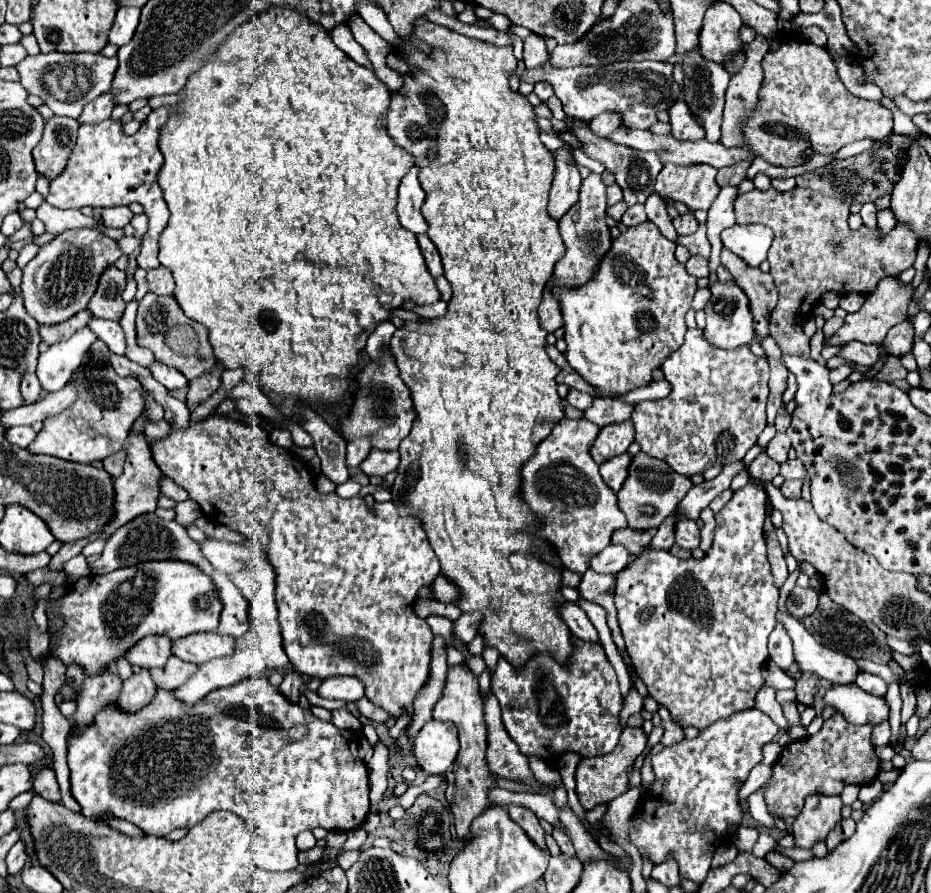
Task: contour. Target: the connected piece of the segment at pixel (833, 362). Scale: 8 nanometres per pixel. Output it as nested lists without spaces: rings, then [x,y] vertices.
[[[850,342],[834,358],[828,360],[828,368],[836,368],[838,366],[838,356],[844,358],[844,360],[852,360],[852,362],[856,362],[860,366],[872,368],[880,360],[880,346],[862,344],[862,342]]]

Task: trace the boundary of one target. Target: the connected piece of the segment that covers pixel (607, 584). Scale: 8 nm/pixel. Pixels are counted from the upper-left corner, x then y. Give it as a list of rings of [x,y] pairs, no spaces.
[[[588,570],[578,586],[580,594],[594,602],[594,604],[600,604],[606,612],[608,612],[608,626],[612,630],[612,638],[618,646],[618,650],[624,650],[624,640],[622,640],[622,634],[620,634],[620,628],[618,628],[618,620],[616,620],[616,608],[614,608],[614,598],[610,594],[610,590],[614,588],[614,576],[606,574],[596,574],[592,570]]]

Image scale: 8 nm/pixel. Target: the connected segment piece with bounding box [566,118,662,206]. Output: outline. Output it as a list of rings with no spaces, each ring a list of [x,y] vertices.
[[[566,118],[566,122],[570,126],[570,134],[574,134],[582,142],[582,152],[586,156],[602,162],[606,166],[606,170],[610,170],[616,176],[616,182],[624,190],[624,202],[628,206],[644,204],[646,198],[654,192],[652,186],[656,182],[658,172],[662,170],[662,162],[656,158],[656,152],[640,152],[640,150],[622,146],[622,144],[616,144],[610,140],[600,140],[600,138],[596,138],[596,134],[592,134],[590,126],[582,118]]]

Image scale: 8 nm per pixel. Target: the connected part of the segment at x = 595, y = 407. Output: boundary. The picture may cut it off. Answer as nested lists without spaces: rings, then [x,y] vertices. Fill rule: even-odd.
[[[594,398],[592,406],[588,410],[584,410],[584,416],[592,422],[596,422],[598,426],[606,426],[612,422],[624,422],[630,418],[634,406],[616,400],[616,398]]]

